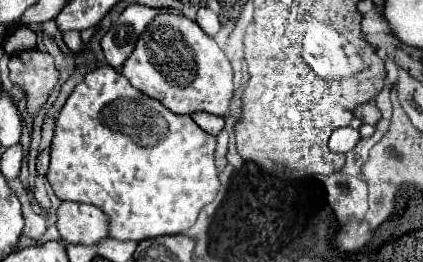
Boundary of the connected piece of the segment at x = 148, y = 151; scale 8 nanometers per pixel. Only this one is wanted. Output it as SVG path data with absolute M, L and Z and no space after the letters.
M99 66L97 70L89 72L85 76L83 82L79 82L75 86L75 90L71 92L71 96L67 98L65 106L61 108L59 116L57 116L57 128L55 128L55 136L51 142L51 164L49 164L49 172L47 172L47 182L51 184L55 196L59 200L71 200L71 202L83 202L83 204L93 204L99 206L107 218L109 218L109 236L111 238L119 238L119 240L145 240L145 238L155 238L155 236L165 236L165 234L183 234L185 230L189 230L201 208L207 206L209 202L213 202L213 198L219 192L219 176L217 176L217 168L215 168L215 160L213 160L213 152L215 152L215 138L207 132L203 132L191 116L179 116L173 114L171 110L167 110L163 104L159 104L159 100L147 98L143 96L139 90L135 90L129 80L119 74L115 68L111 66Z

